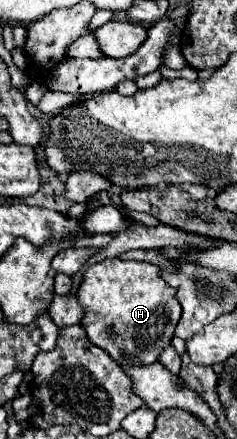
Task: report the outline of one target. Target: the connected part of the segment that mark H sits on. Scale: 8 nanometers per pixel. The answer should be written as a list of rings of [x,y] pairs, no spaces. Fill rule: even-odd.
[[[118,257],[90,265],[84,271],[76,297],[86,309],[82,325],[88,339],[108,351],[112,359],[122,361],[126,353],[140,365],[158,361],[162,349],[172,343],[174,329],[182,313],[176,289],[162,279],[156,265],[144,261],[124,261]],[[108,325],[112,325],[112,331],[108,331]]]

